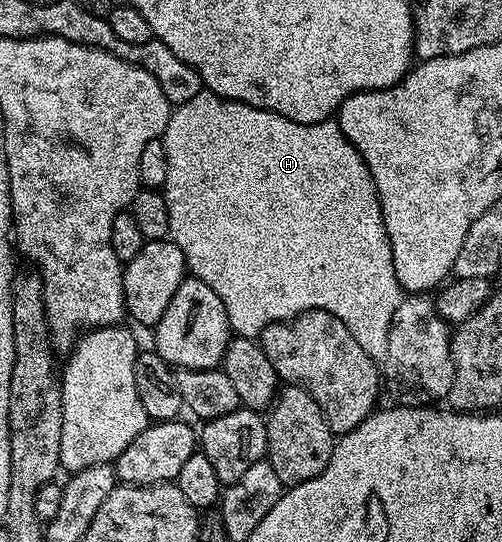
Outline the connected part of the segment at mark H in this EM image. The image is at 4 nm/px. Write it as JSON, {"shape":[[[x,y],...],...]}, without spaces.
{"shape":[[[201,89],[198,97],[190,97],[190,101],[179,104],[173,110],[164,130],[162,142],[166,149],[166,181],[162,194],[166,201],[166,209],[170,209],[168,234],[172,242],[178,245],[178,249],[182,249],[187,270],[195,278],[206,281],[206,285],[210,285],[210,289],[214,289],[214,293],[222,297],[222,305],[226,305],[229,328],[236,335],[256,339],[271,323],[281,323],[307,311],[329,311],[331,315],[338,317],[338,321],[342,321],[342,325],[346,325],[346,329],[350,329],[354,341],[358,341],[358,345],[366,349],[371,359],[384,360],[388,352],[394,309],[398,309],[402,292],[398,273],[394,273],[390,237],[386,233],[386,225],[376,186],[370,177],[370,169],[362,161],[358,149],[354,149],[354,145],[342,133],[339,122],[290,121],[273,111],[258,109],[233,99],[223,99],[213,91]]]}

